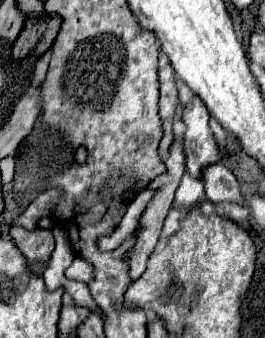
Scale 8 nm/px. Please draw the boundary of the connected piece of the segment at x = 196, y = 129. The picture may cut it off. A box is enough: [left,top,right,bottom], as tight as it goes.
[182,95,220,177]

